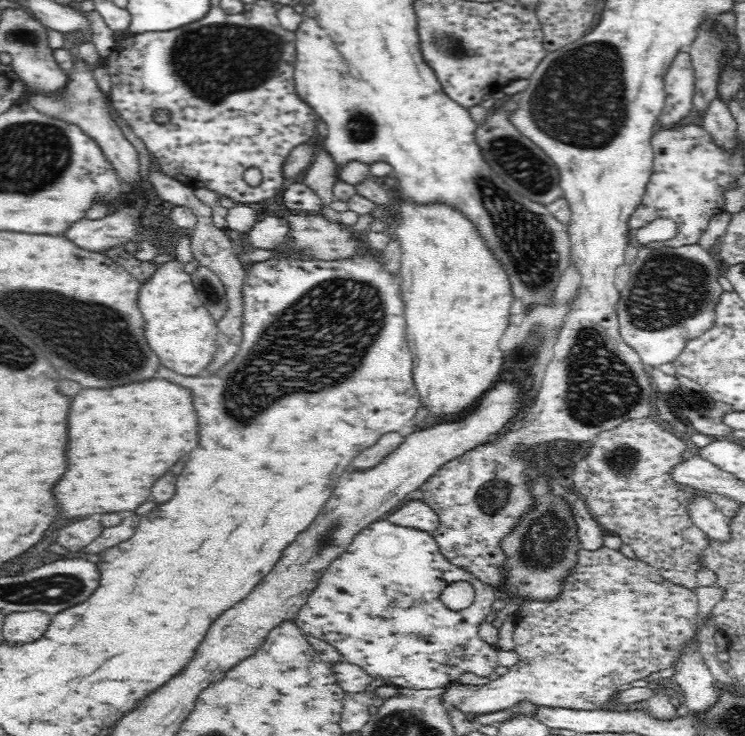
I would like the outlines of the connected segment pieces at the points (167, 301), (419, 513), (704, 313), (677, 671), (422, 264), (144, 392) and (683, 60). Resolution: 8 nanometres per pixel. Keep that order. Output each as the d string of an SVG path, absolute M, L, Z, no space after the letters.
M176 231L175 241L171 252L176 256L172 261L162 263L156 269L156 272L143 284L139 291L140 298L138 298L138 306L142 310L142 316L146 320L144 324L144 334L150 348L158 354L160 362L170 368L178 374L184 374L184 376L198 376L205 372L204 368L207 368L208 364L214 356L214 350L216 350L216 344L214 344L214 338L216 338L216 321L208 314L208 310L202 306L202 301L197 297L196 289L191 281L191 275L184 271L184 266L190 263L194 258L191 250L190 231L183 232Z
M424 500L407 501L402 508L392 514L388 513L384 518L392 524L410 526L430 533L438 528L440 522L434 509Z
M699 243L636 247L640 250L630 266L630 280L622 288L616 310L624 342L639 354L645 366L656 368L676 360L686 343L714 328L715 308L724 290L718 283L718 262Z
M696 640L685 648L685 654L681 656L682 660L674 667L674 674L671 681L677 684L683 690L684 704L688 708L688 715L702 715L710 708L714 708L720 702L720 692L714 686L715 679L712 677L709 668L704 663L702 655L698 652Z
M400 201L401 221L397 228L394 229L394 236L398 239L401 247L399 260L399 275L401 283L401 295L405 304L405 321L406 321L406 340L407 346L410 347L411 356L411 382L414 383L415 394L418 394L419 402L424 404L424 408L436 416L436 418L454 418L462 412L469 412L485 395L485 392L493 386L494 380L498 378L500 369L503 364L503 352L498 348L498 338L504 334L506 326L508 326L508 316L510 316L510 284L506 284L506 272L502 272L502 268L498 268L498 262L494 260L494 256L490 256L490 252L486 252L486 244L475 234L474 225L466 217L460 215L452 208L446 207L416 207L416 204Z
M148 380L108 390L80 390L72 398L68 412L68 470L52 490L60 506L60 514L64 518L74 518L94 512L108 514L138 508L150 498L150 488L154 480L166 474L172 464L188 454L190 448L194 448L194 440L198 440L198 424L194 424L190 392L178 388L169 380Z
M675 53L674 60L670 60L666 74L662 76L662 88L666 98L655 123L656 130L670 129L672 124L686 118L693 108L694 69L688 53Z

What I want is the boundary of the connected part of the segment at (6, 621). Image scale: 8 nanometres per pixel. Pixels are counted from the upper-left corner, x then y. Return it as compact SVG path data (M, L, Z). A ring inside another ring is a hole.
M38 609L4 612L2 636L5 640L24 644L26 640L38 640L38 636L46 632L46 624L50 624L50 616Z

